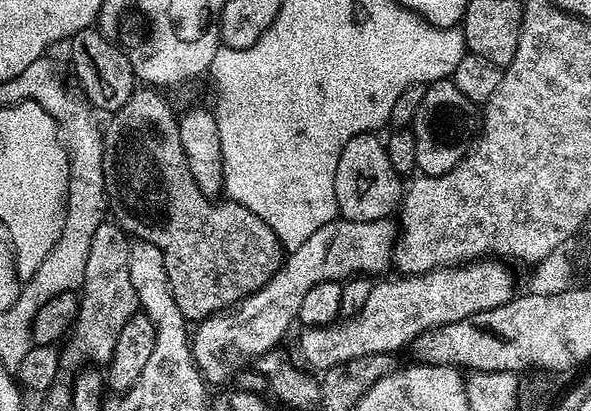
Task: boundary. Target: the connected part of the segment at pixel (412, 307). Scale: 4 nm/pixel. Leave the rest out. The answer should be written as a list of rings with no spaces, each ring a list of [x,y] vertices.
[[[481,259],[469,261],[466,265],[452,265],[449,269],[431,269],[428,273],[400,275],[397,281],[384,281],[373,284],[370,297],[366,299],[366,307],[355,310],[348,322],[335,325],[321,325],[319,329],[305,328],[300,337],[300,357],[307,368],[312,371],[323,371],[343,361],[358,359],[367,353],[395,354],[396,349],[411,346],[418,335],[427,329],[437,329],[440,325],[449,325],[475,318],[475,313],[487,315],[494,307],[502,307],[502,303],[511,301],[512,273],[505,262],[500,259]]]

